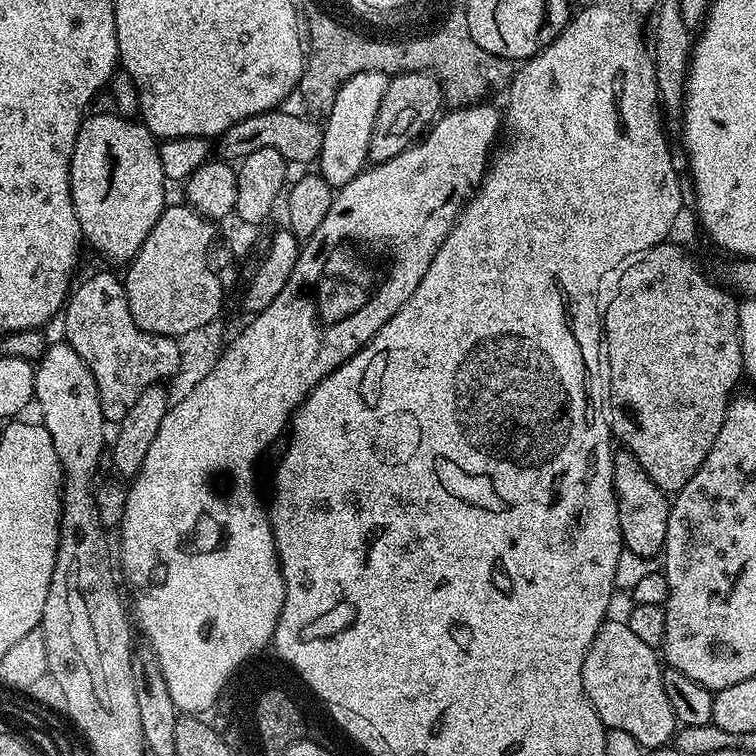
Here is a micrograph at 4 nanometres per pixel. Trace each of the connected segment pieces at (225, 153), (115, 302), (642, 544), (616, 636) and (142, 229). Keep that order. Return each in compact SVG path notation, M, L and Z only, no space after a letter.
M284 111L250 114L250 118L234 122L230 130L226 130L218 137L218 143L214 148L215 155L225 162L239 162L244 157L254 154L254 150L278 150L278 154L282 154L285 160L293 165L308 164L311 160L313 163L322 150L323 127L304 116L295 116L292 112Z
M96 272L71 289L62 309L63 339L86 362L98 386L105 421L118 422L151 384L167 381L179 370L179 346L171 336L151 336L134 322L123 279L112 272Z
M616 450L612 454L612 485L618 506L618 526L624 539L624 547L636 556L659 557L666 542L669 497L642 470L642 462L627 450Z
M609 618L598 630L582 664L582 686L607 729L626 730L645 750L673 743L678 721L670 698L666 698L661 657L657 649L638 642L634 630L623 619Z
M107 110L101 111L101 113L101 116L89 115L78 130L78 138L74 142L74 154L70 158L70 190L72 191L74 210L78 214L81 237L87 243L88 240L92 243L94 251L101 252L106 259L113 260L114 263L124 266L136 257L138 250L142 246L142 242L146 242L150 230L154 230L154 222L158 222L158 218L165 210L166 199L164 200L164 187L166 187L166 181L162 174L162 158L160 157L158 140L157 137L152 135L152 131L144 123L137 122L135 119L114 116Z

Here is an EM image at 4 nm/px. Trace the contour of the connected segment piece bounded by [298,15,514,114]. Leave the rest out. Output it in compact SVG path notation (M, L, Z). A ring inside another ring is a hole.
M467 15L451 19L446 30L432 39L406 45L369 44L368 40L362 41L352 33L337 28L336 24L328 28L328 35L330 37L321 37L312 62L298 85L298 96L304 99L305 106L320 114L327 114L330 106L334 106L334 98L347 80L363 72L430 72L439 80L445 101L457 108L487 101L495 92L503 93L514 75L513 61L482 50L482 46L470 38Z

